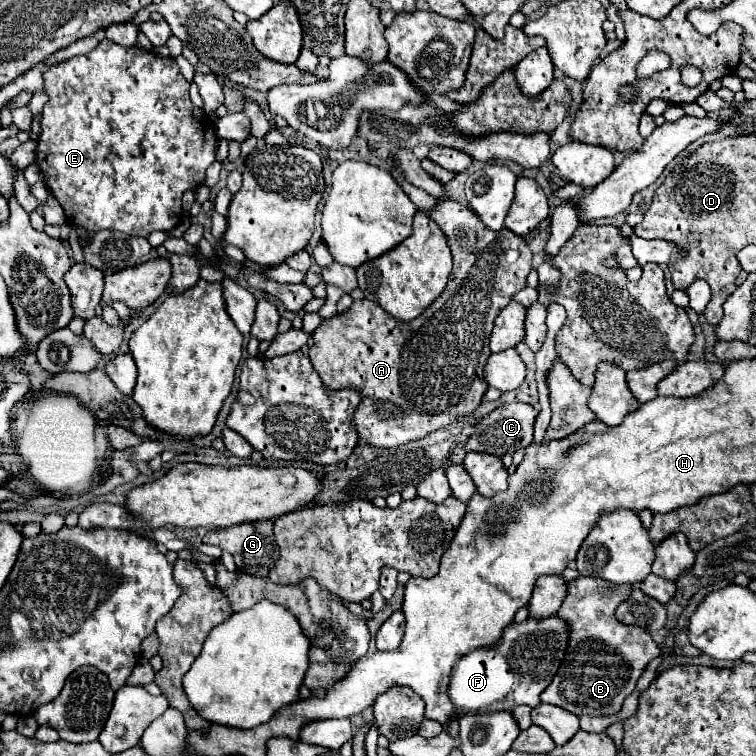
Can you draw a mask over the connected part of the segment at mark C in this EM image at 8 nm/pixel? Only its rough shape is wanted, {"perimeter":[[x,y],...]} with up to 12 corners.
{"perimeter":[[507,403],[465,445],[503,457],[531,445],[537,411]]}

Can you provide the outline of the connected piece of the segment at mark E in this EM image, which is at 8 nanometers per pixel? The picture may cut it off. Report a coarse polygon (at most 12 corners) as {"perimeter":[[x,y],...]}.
{"perimeter":[[175,59],[45,71],[37,165],[71,225],[179,225],[219,139]]}

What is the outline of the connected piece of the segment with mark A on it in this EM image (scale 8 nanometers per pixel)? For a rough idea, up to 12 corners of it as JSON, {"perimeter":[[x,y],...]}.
{"perimeter":[[437,201],[439,299],[393,319],[361,299],[309,357],[359,391],[359,439],[391,449],[479,407],[493,321],[531,249]]}

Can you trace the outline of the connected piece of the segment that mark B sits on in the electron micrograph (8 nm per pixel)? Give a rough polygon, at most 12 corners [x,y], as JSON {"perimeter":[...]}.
{"perimeter":[[567,583],[567,653],[543,703],[613,715],[661,653],[615,609],[631,585]]}

